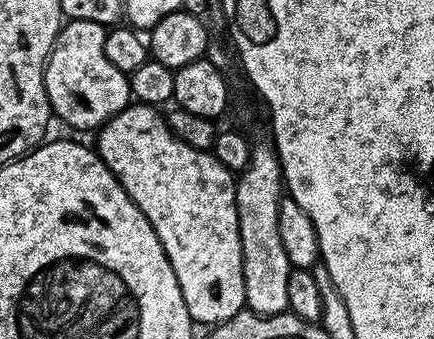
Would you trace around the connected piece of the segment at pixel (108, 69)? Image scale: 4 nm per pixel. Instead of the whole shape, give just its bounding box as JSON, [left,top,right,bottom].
[44,20,132,130]

